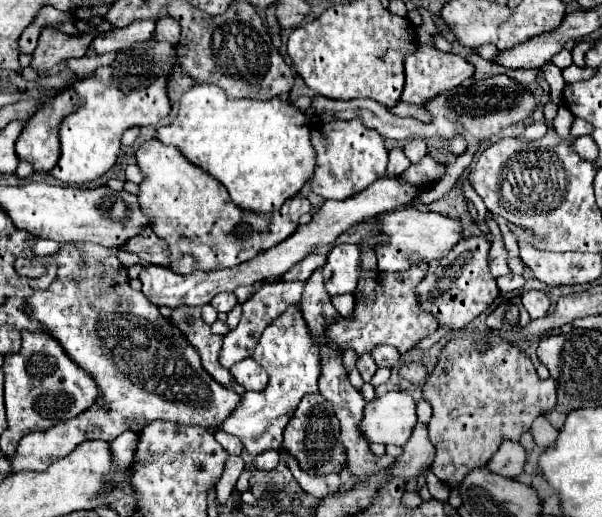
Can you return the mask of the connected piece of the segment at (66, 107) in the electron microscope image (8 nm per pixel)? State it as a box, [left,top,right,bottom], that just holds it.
[16,86,82,172]

